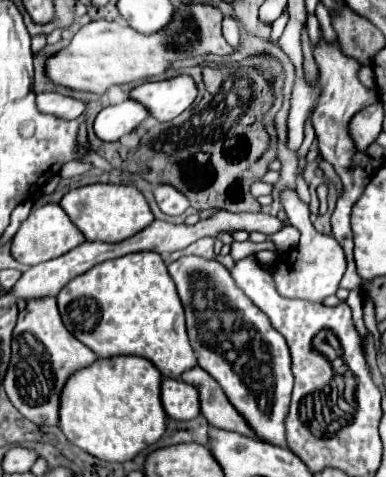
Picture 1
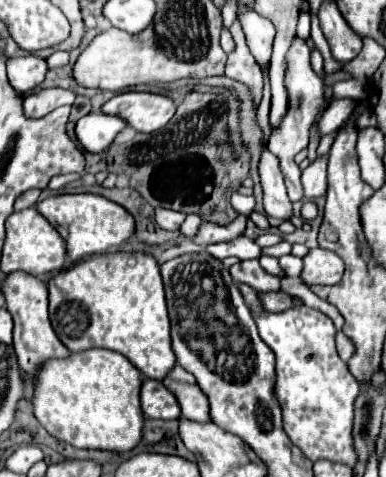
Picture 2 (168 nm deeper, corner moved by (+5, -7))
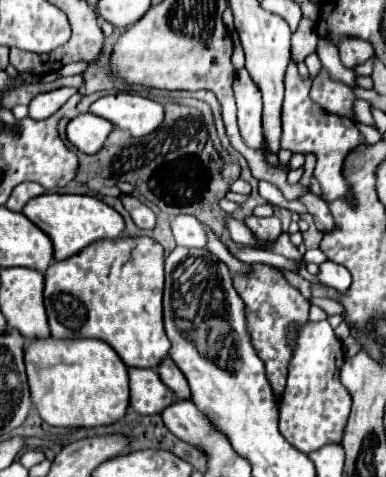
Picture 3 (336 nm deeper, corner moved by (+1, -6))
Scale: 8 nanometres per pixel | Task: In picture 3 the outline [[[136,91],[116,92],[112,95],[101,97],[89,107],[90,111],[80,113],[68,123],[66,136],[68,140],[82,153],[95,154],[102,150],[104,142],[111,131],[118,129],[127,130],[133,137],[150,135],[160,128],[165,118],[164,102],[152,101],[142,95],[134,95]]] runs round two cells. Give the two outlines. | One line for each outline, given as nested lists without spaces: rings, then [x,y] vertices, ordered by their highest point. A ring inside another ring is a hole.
[[[136,91],[116,92],[101,97],[89,107],[98,115],[117,127],[127,130],[133,137],[150,135],[160,128],[165,118],[164,102],[152,101]]]
[[[92,112],[80,113],[68,123],[66,136],[82,153],[95,154],[102,150],[114,125]]]

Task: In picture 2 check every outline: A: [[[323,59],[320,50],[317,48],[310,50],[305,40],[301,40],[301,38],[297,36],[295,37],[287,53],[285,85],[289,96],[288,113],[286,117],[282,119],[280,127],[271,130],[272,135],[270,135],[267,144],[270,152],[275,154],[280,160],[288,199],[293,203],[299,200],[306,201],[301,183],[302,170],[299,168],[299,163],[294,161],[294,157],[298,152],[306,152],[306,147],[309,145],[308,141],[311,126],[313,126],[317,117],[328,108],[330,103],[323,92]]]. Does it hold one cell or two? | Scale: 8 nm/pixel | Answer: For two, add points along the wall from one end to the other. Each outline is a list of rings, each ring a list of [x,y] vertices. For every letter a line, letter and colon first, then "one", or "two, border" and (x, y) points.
A: two, border (310, 50), (309, 64), (311, 69), (322, 80)

